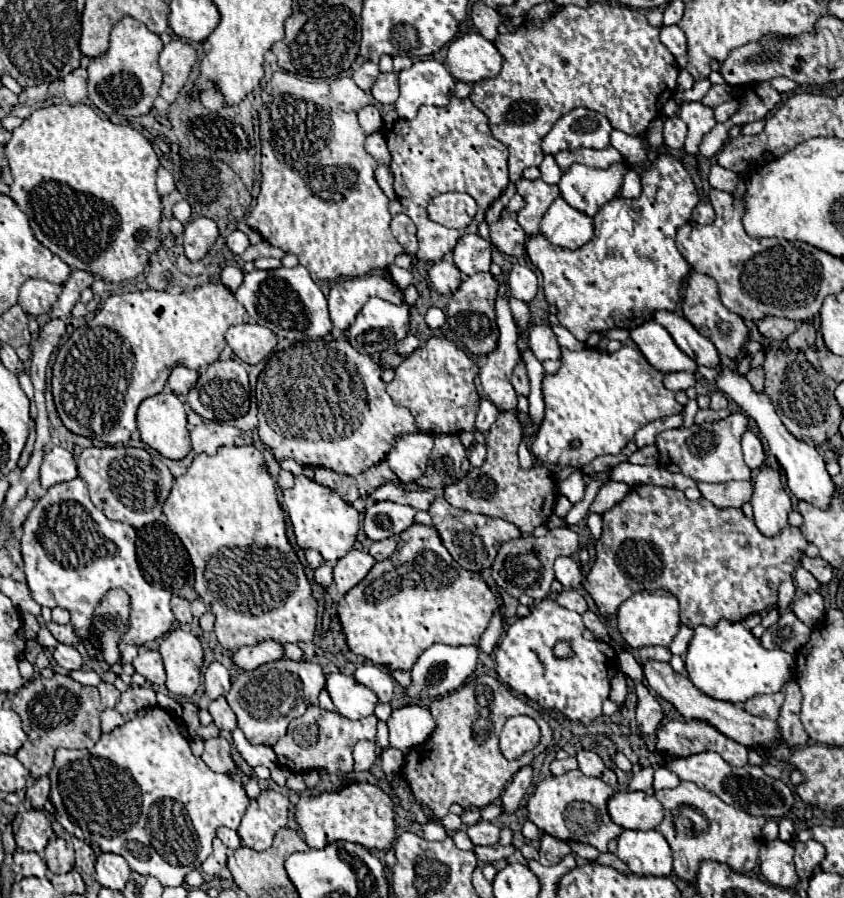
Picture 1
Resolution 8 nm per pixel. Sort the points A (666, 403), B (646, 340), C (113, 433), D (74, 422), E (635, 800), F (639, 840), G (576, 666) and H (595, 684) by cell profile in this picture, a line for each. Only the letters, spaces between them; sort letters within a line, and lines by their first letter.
A
B
C D
E
F
G H

